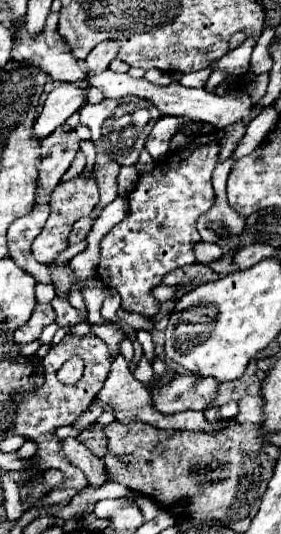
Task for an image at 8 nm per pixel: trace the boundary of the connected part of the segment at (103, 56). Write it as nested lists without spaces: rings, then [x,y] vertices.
[[[104,40],[88,54],[86,64],[92,72],[102,72],[110,66],[110,62],[116,58],[116,54],[118,54],[118,42],[116,40]]]

